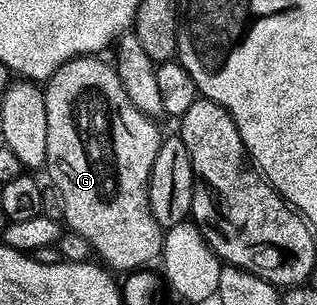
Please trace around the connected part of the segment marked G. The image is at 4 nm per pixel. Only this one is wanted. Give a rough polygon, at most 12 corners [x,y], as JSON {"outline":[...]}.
{"outline":[[109,60],[45,82],[45,172],[111,270],[162,251],[160,144]]}

